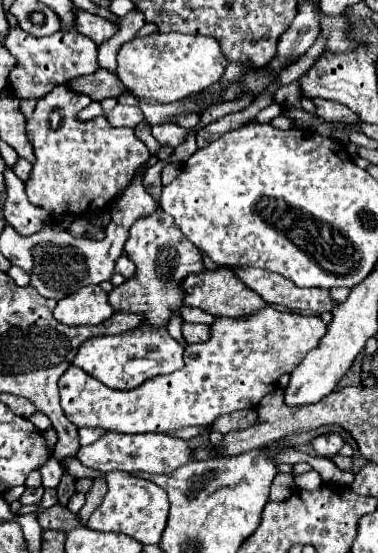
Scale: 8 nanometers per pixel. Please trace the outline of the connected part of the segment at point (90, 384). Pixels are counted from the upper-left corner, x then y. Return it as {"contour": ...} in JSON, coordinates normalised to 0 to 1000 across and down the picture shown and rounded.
{"contour":[[[720,555],[683,559],[677,566],[656,573],[571,573],[571,580],[556,588],[556,613],[519,624],[492,624],[487,635],[487,664],[429,678],[418,685],[392,685],[376,693],[376,700],[360,700],[354,707],[307,707],[286,703],[217,667],[185,660],[180,671],[159,682],[159,732],[169,740],[169,750],[201,769],[201,772],[270,772],[307,783],[439,783],[466,779],[481,772],[508,769],[561,769],[561,761],[582,750],[619,747],[635,740],[672,740],[688,722],[730,703],[730,693],[741,678],[772,675],[804,642],[841,627],[847,613],[862,602],[862,588],[847,573],[799,573],[799,570],[762,570],[741,566]]]}

